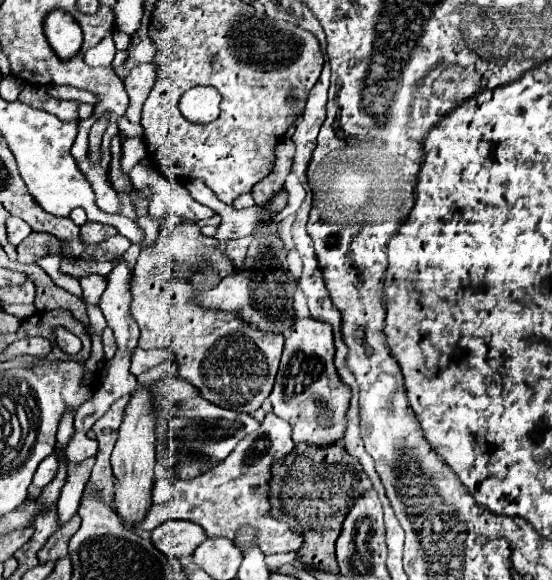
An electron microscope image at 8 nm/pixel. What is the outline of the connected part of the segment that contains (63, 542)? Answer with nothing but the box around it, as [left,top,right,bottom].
[40,514,80,562]

